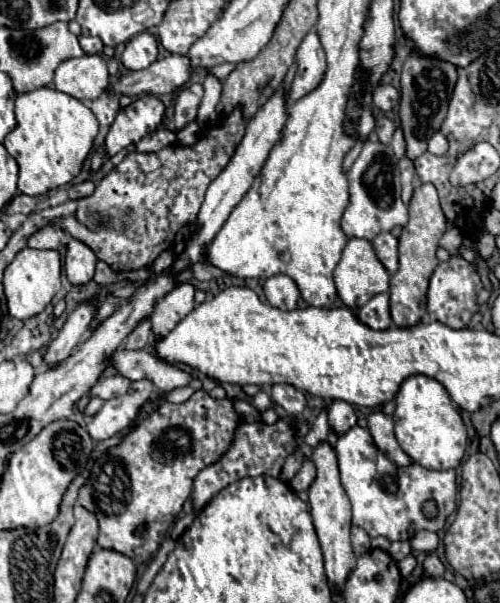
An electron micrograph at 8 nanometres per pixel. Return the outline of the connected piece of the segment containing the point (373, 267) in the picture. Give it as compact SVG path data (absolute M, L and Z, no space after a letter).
M349 239L343 257L335 267L335 285L337 285L337 295L339 299L353 311L361 309L373 295L389 291L389 273L383 267L383 263L377 259L373 247L365 239Z

